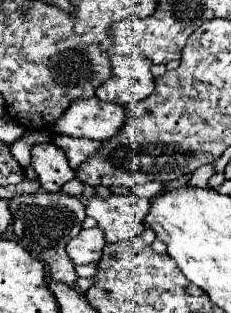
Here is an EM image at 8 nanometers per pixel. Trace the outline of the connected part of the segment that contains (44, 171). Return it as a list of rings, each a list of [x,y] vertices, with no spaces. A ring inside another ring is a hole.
[[[51,142],[35,144],[31,148],[31,166],[39,174],[39,182],[45,192],[59,192],[65,182],[75,178],[75,172],[67,164],[65,152]]]

